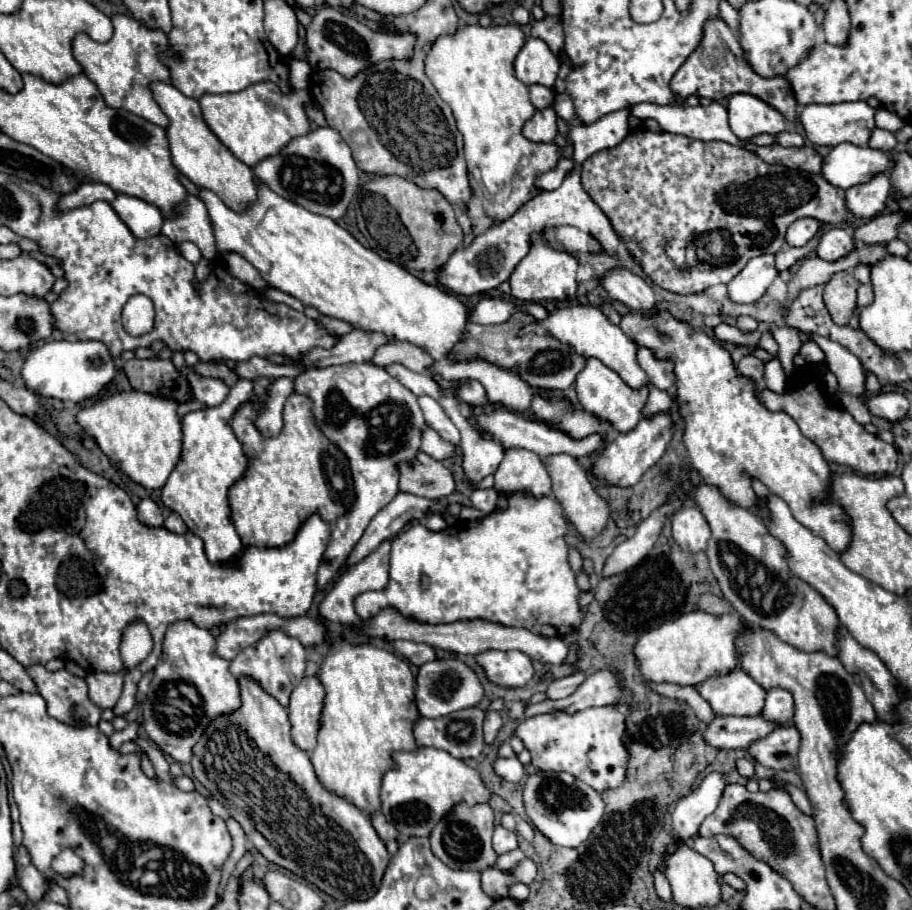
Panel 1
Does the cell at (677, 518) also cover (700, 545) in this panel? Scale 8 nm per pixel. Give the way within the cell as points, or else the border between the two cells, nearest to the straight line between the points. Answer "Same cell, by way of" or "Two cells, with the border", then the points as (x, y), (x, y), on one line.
Same cell, by way of (692, 523), (696, 546)

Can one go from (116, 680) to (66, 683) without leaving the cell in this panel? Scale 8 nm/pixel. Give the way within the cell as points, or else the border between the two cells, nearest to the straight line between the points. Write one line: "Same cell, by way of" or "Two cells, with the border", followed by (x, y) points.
Two cells, with the border (84, 678), (87, 683), (87, 690), (91, 702), (95, 703), (101, 710)

